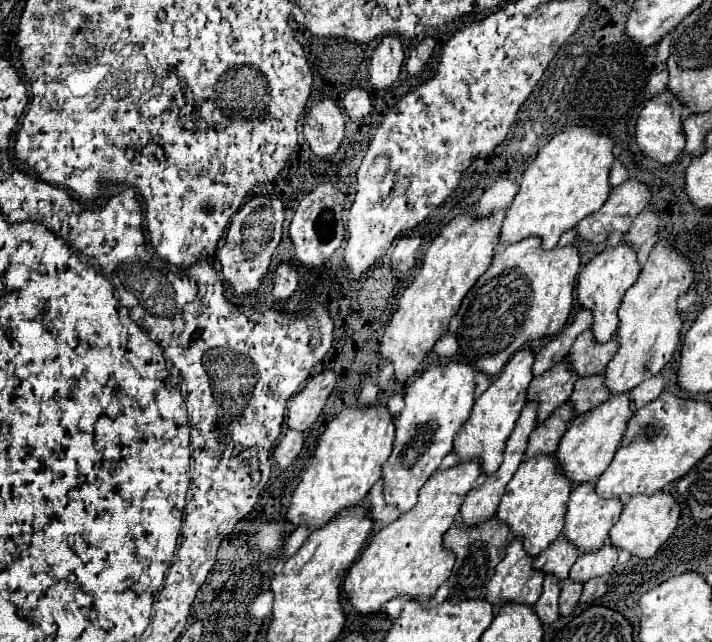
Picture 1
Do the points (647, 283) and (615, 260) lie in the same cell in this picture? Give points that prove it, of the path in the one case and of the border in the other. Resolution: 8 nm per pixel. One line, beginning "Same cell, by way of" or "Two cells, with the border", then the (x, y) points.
Two cells, with the border (615, 337), (615, 331), (618, 329), (619, 324), (618, 310), (622, 303), (622, 298), (636, 283), (641, 271)

